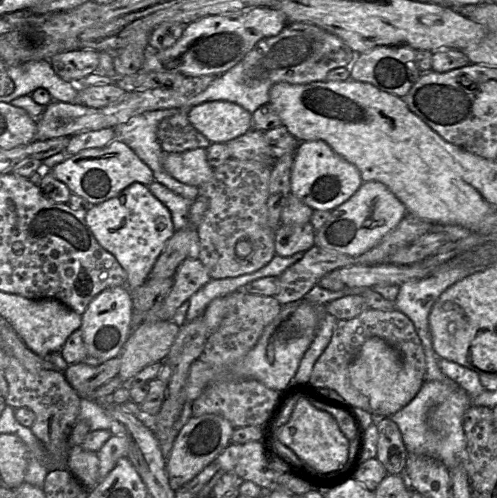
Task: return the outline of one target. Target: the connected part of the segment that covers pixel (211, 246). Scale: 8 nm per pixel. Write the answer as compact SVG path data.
M230 157L213 169L209 181L199 187L199 196L208 201L208 210L198 227L199 259L212 279L237 277L258 271L276 255L275 230L267 220L269 163Z

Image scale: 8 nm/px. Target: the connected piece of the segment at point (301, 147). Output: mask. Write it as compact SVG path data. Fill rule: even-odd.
M323 140L300 142L295 150L290 176L290 193L313 210L332 211L347 201L361 186L360 171L338 155Z

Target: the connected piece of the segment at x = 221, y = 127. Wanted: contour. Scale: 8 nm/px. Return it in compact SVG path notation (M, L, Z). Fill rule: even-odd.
M225 100L196 105L187 111L187 117L210 143L227 143L253 129L252 113Z

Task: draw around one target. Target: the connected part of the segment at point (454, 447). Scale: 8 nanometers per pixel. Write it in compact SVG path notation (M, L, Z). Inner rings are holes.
M424 381L416 396L390 418L399 427L408 455L435 458L449 470L462 464L468 474L469 454L463 416L471 406L470 395L460 386L451 389L440 381Z

